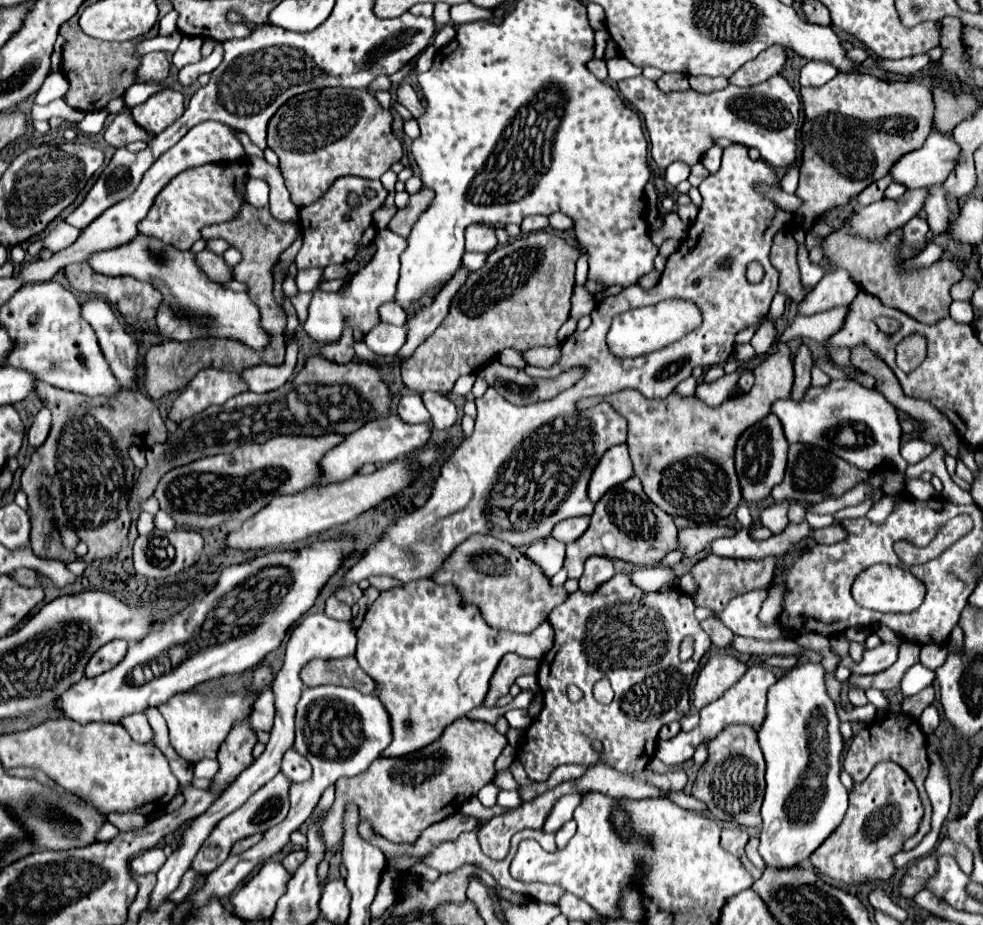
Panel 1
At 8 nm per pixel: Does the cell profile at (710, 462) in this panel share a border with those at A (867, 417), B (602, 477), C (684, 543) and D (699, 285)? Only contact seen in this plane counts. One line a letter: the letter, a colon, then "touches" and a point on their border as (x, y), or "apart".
A: touches (775, 401)
B: touches (631, 458)
C: touches (702, 523)
D: touches (624, 416)

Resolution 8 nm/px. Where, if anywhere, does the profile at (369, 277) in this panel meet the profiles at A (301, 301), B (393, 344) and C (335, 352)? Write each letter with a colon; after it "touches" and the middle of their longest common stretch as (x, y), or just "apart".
A: touches (308, 308)
B: touches (373, 328)
C: touches (334, 342)

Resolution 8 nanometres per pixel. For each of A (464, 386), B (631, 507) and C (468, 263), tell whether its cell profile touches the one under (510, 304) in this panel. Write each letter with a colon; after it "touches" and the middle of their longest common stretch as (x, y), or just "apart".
A: touches (458, 378)
B: apart
C: touches (480, 266)

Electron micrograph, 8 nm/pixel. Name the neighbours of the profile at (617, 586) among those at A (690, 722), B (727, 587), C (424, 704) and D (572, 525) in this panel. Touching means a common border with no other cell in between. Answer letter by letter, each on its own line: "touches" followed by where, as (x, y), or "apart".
A: touches (686, 713)
B: touches (693, 602)
C: touches (553, 639)
D: apart

